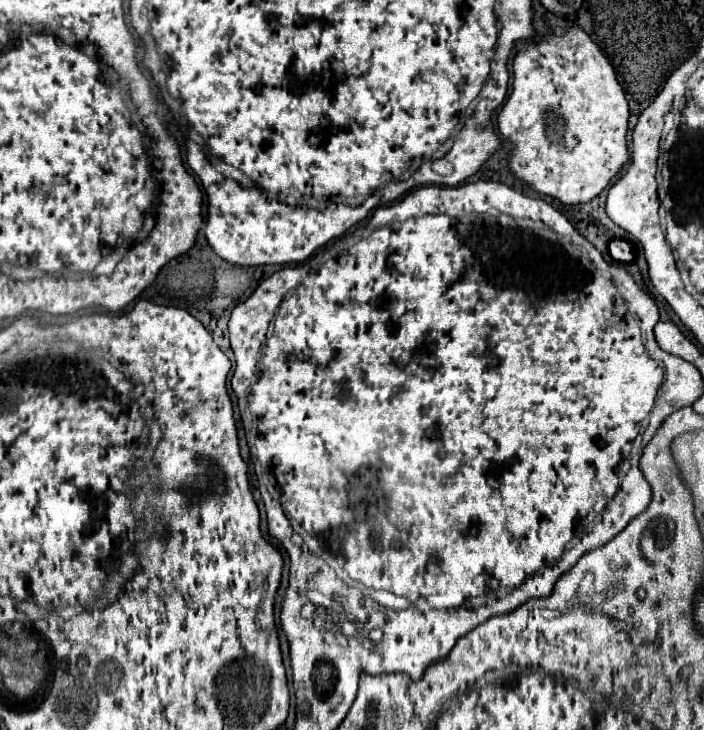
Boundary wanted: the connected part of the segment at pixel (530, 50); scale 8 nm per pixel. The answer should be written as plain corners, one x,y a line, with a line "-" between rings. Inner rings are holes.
571,25
563,35
535,37
529,45
517,51
513,57
513,91
497,115
497,129
511,145
505,161
517,179
533,187
537,193
551,195
565,205
579,205
597,197
630,160
627,151
629,115
629,103
617,81
615,67
597,43
589,39
585,29

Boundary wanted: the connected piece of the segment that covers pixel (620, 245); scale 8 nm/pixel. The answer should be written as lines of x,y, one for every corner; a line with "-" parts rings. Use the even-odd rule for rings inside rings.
613,239
609,243
609,253
615,261
619,263
631,263
635,259
635,251
633,251
633,245
625,239

